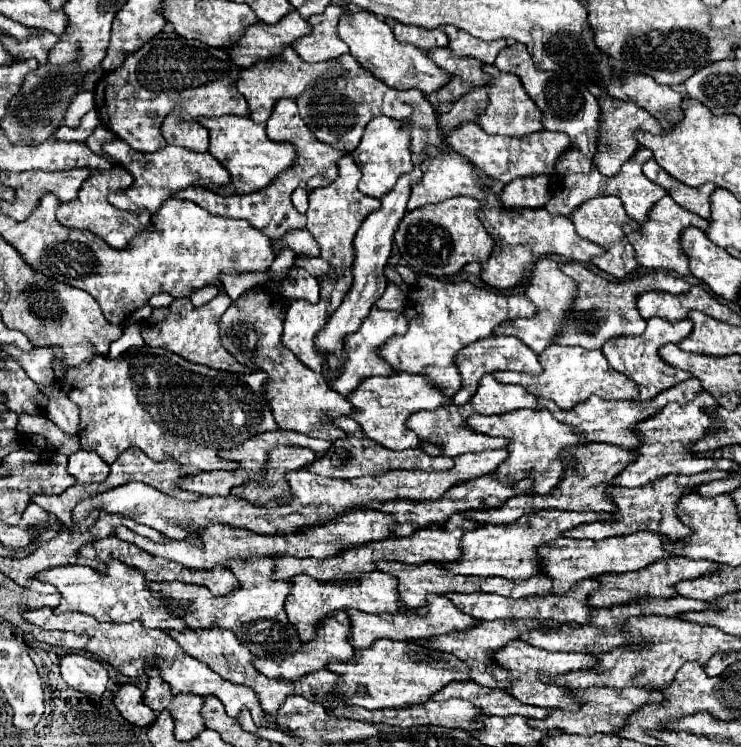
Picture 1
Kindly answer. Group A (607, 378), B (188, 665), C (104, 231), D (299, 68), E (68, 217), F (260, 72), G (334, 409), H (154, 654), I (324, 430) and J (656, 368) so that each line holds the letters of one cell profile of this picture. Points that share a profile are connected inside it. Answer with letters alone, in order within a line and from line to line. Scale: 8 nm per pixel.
A
B H
C E
D F
G I
J

